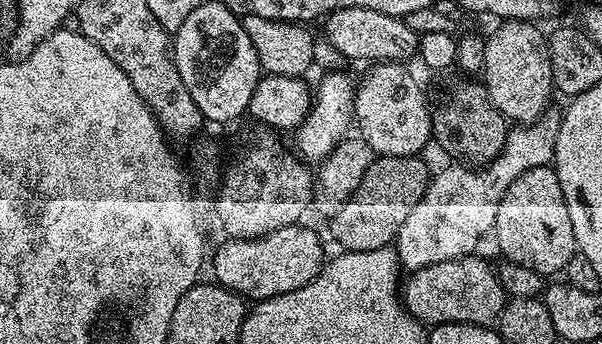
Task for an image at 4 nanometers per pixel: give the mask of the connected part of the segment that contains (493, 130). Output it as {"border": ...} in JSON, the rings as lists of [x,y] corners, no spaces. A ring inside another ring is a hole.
{"border":[[[464,82],[446,95],[433,111],[433,141],[452,158],[467,160],[476,157],[480,166],[492,161],[505,146],[510,128],[508,121],[489,98],[488,88],[482,82]]]}

